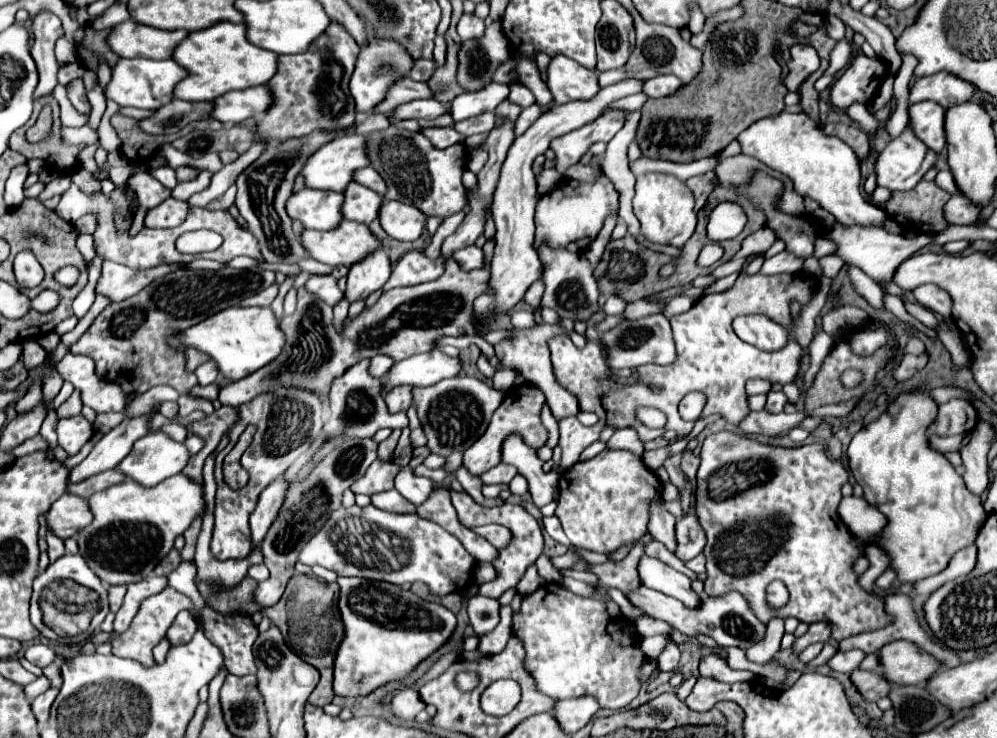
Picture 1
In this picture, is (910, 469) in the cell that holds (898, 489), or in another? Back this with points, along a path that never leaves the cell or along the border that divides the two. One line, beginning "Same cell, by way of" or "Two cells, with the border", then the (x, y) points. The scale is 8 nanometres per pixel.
Same cell, by way of (897, 474)

